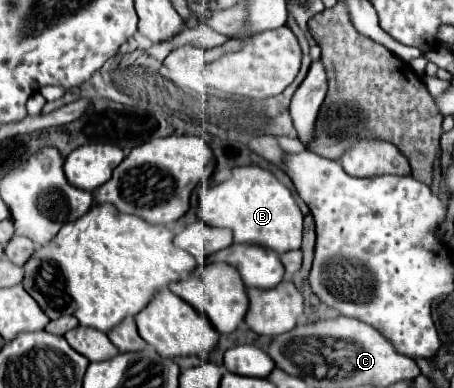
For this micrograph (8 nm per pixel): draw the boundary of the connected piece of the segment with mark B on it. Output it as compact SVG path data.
M260 166L232 168L232 176L200 194L198 218L208 226L230 228L236 244L258 244L278 254L298 250L302 244L302 212L292 192L270 172Z

